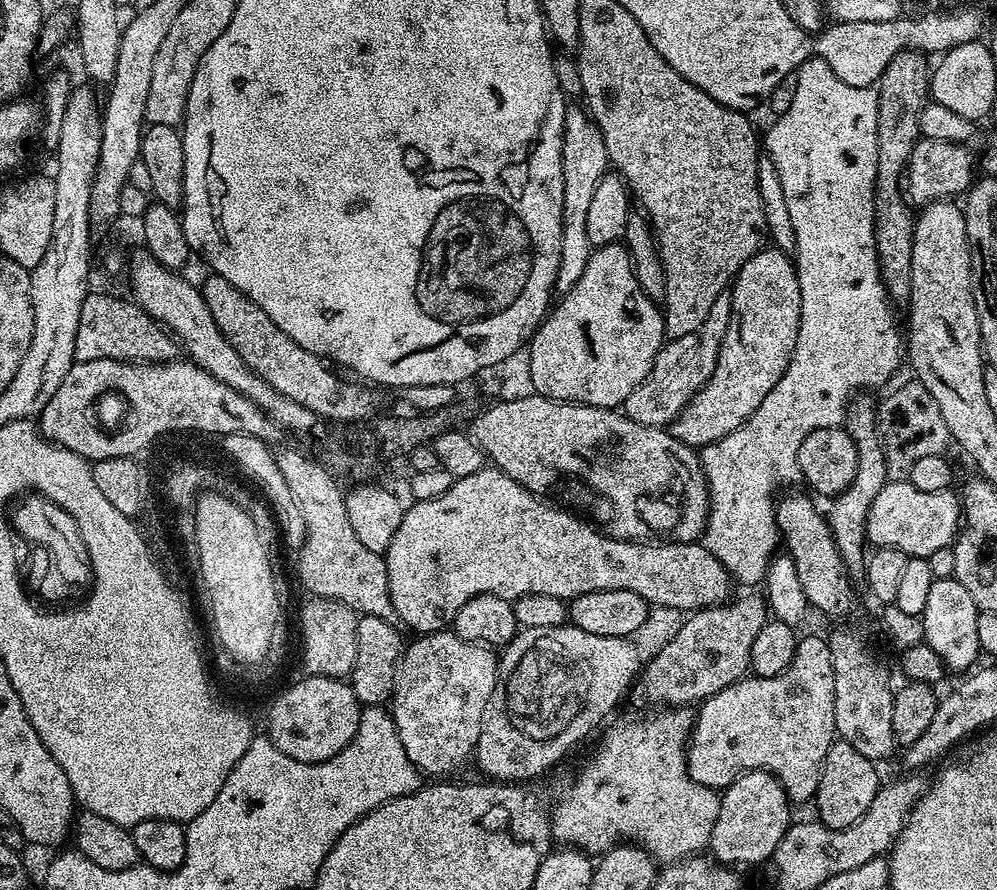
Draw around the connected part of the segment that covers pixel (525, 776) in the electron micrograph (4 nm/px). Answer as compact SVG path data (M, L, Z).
M565 622L554 628L525 628L517 631L516 637L499 653L496 665L496 681L490 702L484 711L484 717L480 723L480 733L476 743L474 761L485 772L485 777L496 782L532 782L535 776L540 776L543 772L554 767L583 736L588 735L594 728L598 727L604 720L604 715L615 706L620 695L629 688L637 679L638 664L636 668L636 648L625 637L603 636L602 634L586 634L586 630L572 627L571 623Z

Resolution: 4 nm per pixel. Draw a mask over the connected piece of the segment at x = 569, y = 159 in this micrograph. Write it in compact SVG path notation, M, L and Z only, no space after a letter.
M569 107L564 114L564 133L562 134L562 246L560 247L560 265L556 275L557 293L569 292L582 276L588 257L594 246L586 238L586 213L590 210L590 201L601 177L609 169L610 161L606 154L606 142L600 133L600 127L593 124L587 111Z

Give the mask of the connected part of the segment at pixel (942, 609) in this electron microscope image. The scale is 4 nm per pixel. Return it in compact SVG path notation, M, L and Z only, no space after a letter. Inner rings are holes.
M955 578L933 580L930 586L930 594L926 597L922 619L924 624L923 643L930 646L930 650L937 656L945 669L952 671L953 668L956 674L960 674L965 670L971 669L977 663L977 661L975 662L976 656L979 657L981 655L980 647L978 646L978 609L974 598L970 598L970 593L966 591L966 586L962 586L962 582L958 582Z

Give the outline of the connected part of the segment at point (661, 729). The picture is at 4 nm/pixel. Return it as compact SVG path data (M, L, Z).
M687 707L656 710L653 716L644 716L641 720L628 720L617 728L612 728L600 740L600 749L592 756L592 761L580 772L580 777L572 784L572 789L556 804L556 809L551 809L550 820L554 825L554 836L556 832L556 844L560 846L575 846L585 853L603 853L609 848L617 847L621 842L627 842L632 846L639 846L656 862L671 862L683 860L685 856L694 856L703 853L710 842L710 830L714 830L714 822L718 818L720 809L721 793L714 788L707 788L698 782L694 782L688 776L688 763L686 761L686 745L692 733L694 716Z

